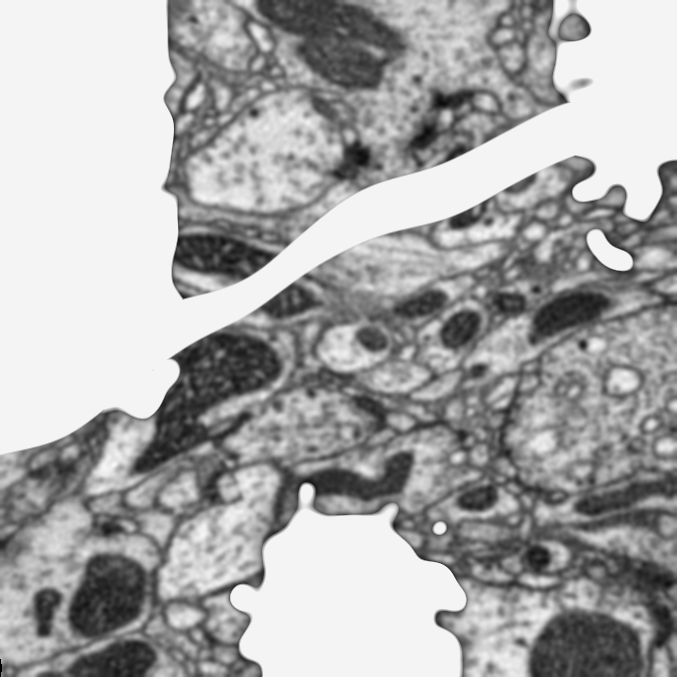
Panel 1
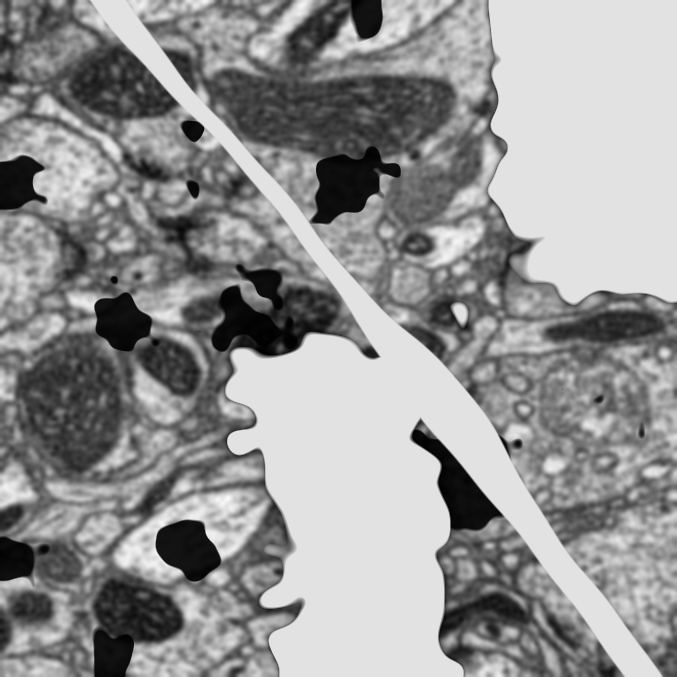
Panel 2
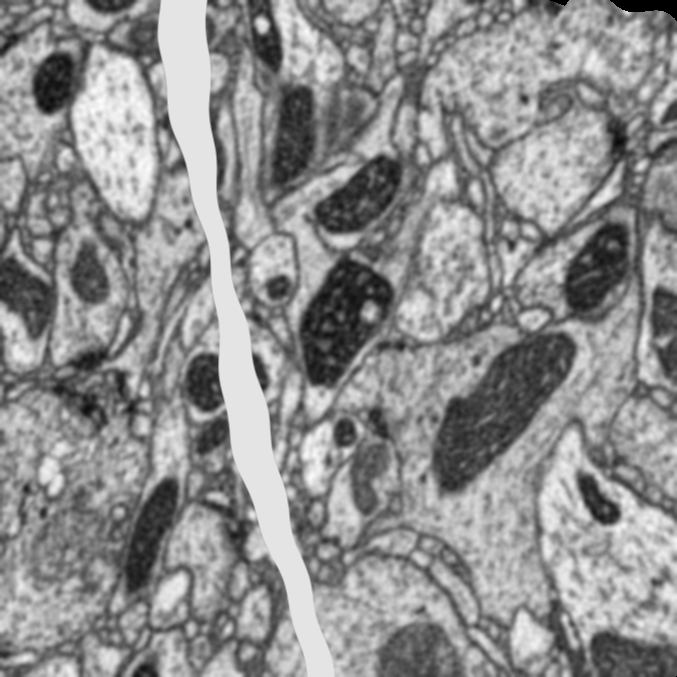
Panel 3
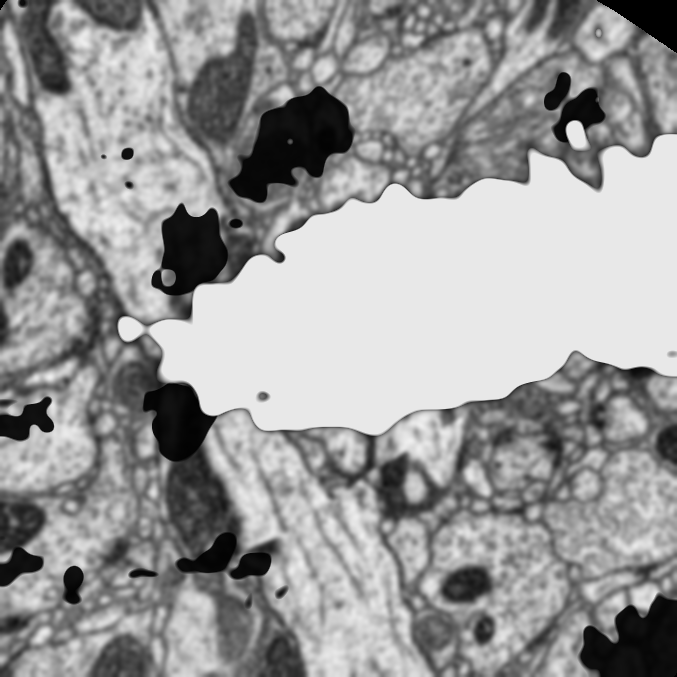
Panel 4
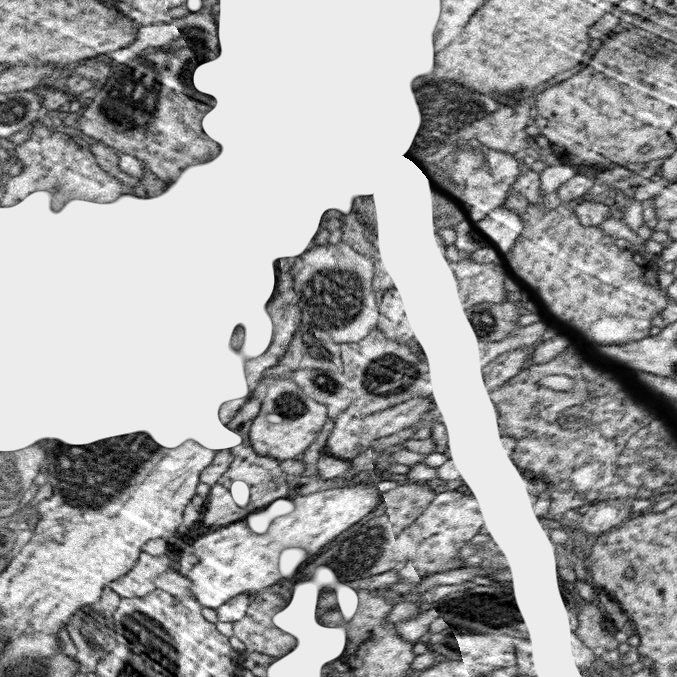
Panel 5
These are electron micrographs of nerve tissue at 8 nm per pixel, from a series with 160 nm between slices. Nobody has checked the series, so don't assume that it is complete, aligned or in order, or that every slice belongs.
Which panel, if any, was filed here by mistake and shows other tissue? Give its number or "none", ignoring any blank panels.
none

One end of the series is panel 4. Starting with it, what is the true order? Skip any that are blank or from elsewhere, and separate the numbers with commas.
4, 5, 2, 3, 1

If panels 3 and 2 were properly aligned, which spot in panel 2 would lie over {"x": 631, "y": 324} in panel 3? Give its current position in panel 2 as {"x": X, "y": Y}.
{"x": 168, "y": 20}

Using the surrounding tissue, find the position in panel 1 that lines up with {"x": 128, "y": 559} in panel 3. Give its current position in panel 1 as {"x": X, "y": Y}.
{"x": 653, "y": 307}

